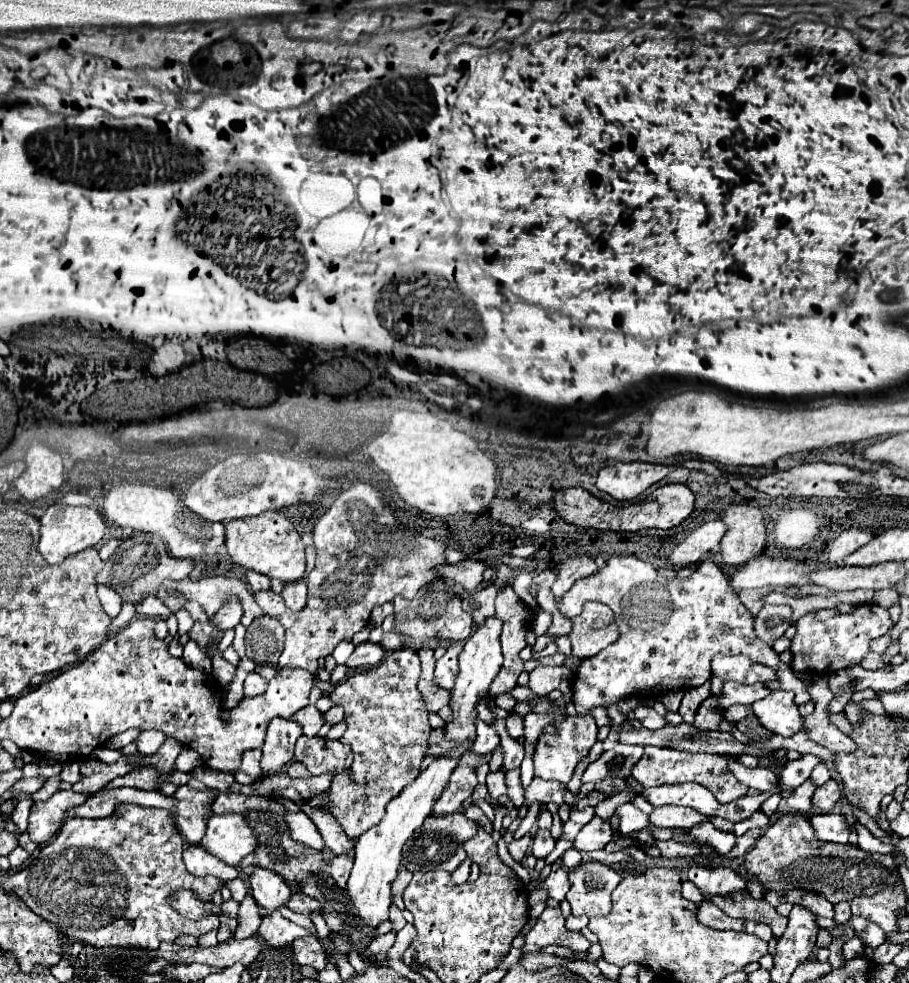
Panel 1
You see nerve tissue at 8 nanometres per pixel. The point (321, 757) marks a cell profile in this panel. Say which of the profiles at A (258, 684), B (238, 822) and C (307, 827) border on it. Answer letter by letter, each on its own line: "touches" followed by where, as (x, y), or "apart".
A: apart
B: apart
C: apart

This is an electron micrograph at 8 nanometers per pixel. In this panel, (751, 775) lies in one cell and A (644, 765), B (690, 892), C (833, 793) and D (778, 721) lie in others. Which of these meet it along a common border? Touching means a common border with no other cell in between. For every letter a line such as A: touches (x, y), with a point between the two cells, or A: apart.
A: touches (736, 776)
B: apart
C: apart
D: apart

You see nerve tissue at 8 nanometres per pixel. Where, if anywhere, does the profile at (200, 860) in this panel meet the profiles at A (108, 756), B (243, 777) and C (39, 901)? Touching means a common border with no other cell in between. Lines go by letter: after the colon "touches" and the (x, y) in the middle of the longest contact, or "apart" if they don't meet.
A: apart
B: apart
C: touches (196, 874)

